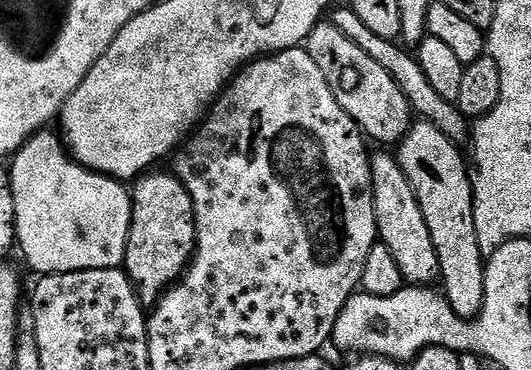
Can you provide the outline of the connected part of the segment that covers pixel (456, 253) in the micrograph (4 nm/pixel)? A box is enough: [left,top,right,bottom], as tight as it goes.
[395,120,487,319]

